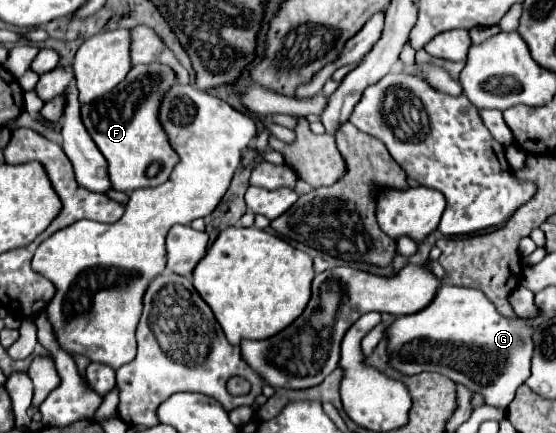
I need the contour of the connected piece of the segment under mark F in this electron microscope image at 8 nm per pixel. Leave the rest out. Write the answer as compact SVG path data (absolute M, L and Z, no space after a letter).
M159 62L139 64L131 68L121 86L115 86L105 96L81 106L81 120L109 162L109 178L115 190L131 194L137 188L159 186L167 182L171 170L179 162L179 156L159 122L161 100L175 80L177 76L169 66Z

